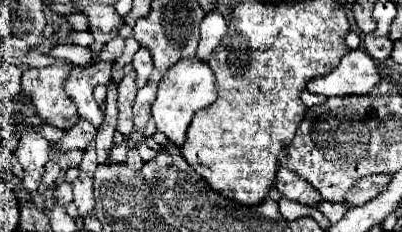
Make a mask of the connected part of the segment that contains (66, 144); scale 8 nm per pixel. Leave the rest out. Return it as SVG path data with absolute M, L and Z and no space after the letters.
M79 117L79 121L75 125L71 125L71 129L67 129L67 135L57 143L59 149L85 149L87 145L91 145L95 141L97 129L83 117Z

